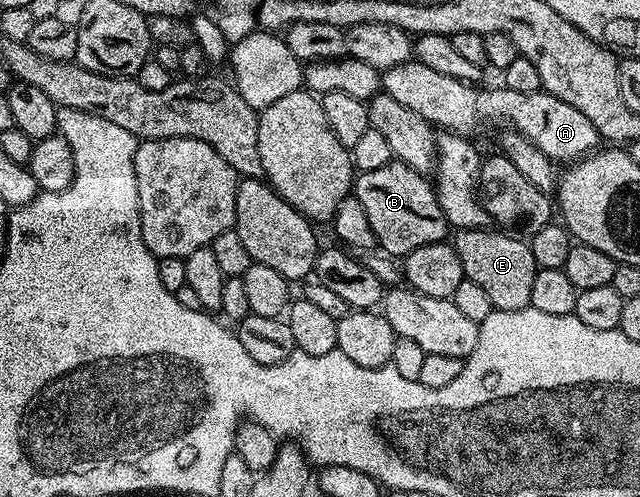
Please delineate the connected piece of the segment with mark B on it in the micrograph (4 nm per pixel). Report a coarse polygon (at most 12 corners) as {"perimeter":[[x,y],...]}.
{"perimeter":[[393,160],[357,173],[377,247],[389,256],[442,242],[435,185]]}

